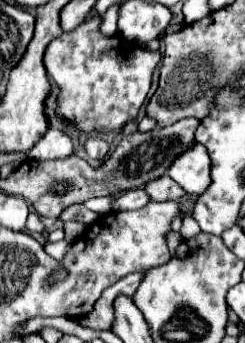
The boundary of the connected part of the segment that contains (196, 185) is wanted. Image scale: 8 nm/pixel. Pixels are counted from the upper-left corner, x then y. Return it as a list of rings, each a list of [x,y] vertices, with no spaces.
[[[196,143],[192,149],[188,149],[188,153],[182,153],[172,163],[172,169],[168,171],[168,175],[176,179],[188,195],[202,195],[212,183],[210,157],[204,145]]]

